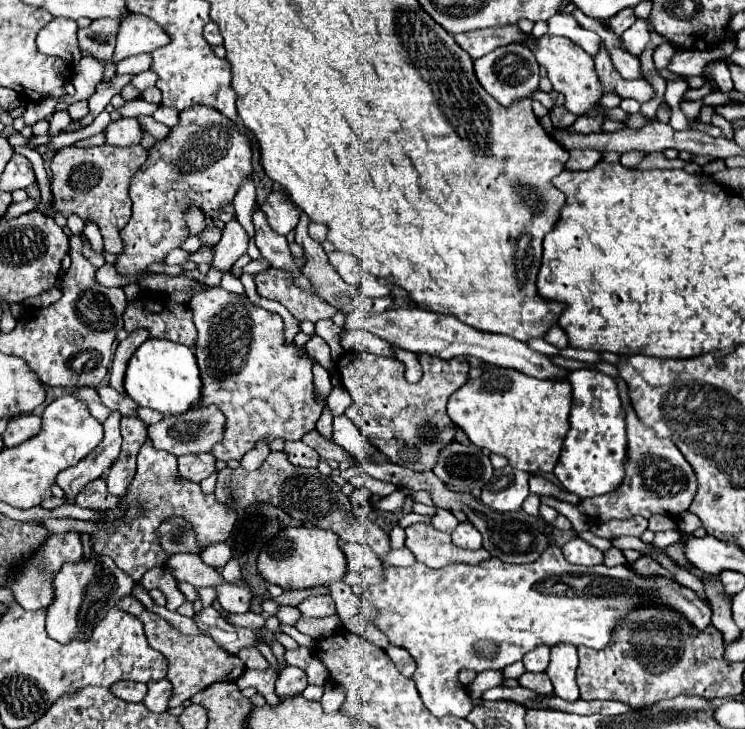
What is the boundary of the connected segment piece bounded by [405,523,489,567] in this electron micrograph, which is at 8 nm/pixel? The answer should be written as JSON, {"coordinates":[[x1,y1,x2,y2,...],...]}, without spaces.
{"coordinates":[[413,523,405,529,405,547,413,551,419,563,429,565,429,567,443,567,447,563,481,563,483,559,489,557,487,551,477,549,459,549,451,543,447,533,441,533,433,529,433,525,427,523]]}

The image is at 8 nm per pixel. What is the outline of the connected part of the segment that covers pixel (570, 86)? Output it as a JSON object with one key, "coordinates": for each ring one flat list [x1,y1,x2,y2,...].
{"coordinates":[[529,35,529,39,525,41,527,47,531,47,531,51,535,53,535,59,545,65,547,73,549,73,549,81,553,83,555,91,561,91,565,95,565,107,575,113,575,115,583,115,589,109,593,109,601,97,603,97,603,85,601,79,595,71,595,63,593,57,587,55,579,45,575,45,571,39,567,37,541,37,541,41,533,41,533,37]]}

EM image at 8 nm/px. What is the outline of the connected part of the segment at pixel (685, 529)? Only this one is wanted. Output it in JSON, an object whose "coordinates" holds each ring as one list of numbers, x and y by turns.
{"coordinates":[[685,511,685,513,681,513,681,515,679,515,677,525,679,525,679,531,681,531,683,535,691,535,695,529,699,529,699,527,701,527,701,521,699,521,699,517,697,517,697,515,693,515,693,513]]}

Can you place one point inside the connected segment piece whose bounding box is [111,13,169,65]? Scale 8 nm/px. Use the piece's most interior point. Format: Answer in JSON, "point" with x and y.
{"point":[137,34]}

